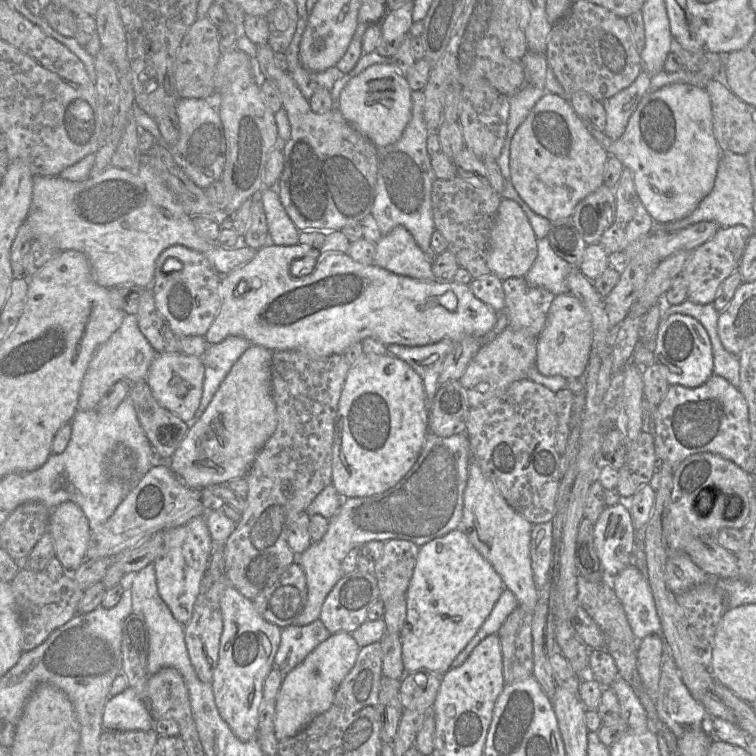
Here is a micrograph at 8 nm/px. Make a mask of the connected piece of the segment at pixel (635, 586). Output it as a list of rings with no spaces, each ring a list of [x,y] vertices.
[[[629,565],[613,577],[612,583],[632,632],[641,640],[650,634],[662,637],[661,622],[646,576],[636,566]]]

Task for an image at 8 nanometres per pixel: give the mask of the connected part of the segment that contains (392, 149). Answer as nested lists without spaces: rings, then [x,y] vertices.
[[[422,90],[411,92],[412,115],[402,136],[395,143],[377,148],[378,172],[375,199],[371,214],[382,236],[396,226],[405,227],[423,252],[430,246],[432,233],[436,230],[432,214],[432,185],[437,179],[427,152],[430,134],[423,115],[425,95]]]

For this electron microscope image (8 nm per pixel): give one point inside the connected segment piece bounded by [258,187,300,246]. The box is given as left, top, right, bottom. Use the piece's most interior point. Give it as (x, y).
(282, 231)

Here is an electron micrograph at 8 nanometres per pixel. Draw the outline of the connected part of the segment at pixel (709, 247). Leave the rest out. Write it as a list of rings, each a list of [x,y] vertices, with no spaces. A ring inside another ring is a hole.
[[[743,225],[719,228],[711,239],[690,252],[681,274],[687,281],[689,300],[697,304],[713,304],[725,279],[739,270],[752,233],[752,230]]]

